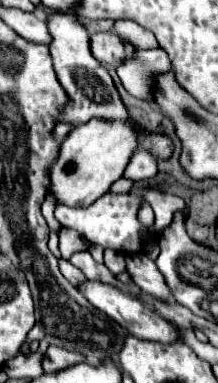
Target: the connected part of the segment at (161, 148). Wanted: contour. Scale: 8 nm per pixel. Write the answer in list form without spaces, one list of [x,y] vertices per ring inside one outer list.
[[[137,127],[137,129],[139,129],[139,149],[145,149],[145,147],[147,147],[149,151],[153,151],[153,155],[155,155],[157,159],[167,159],[167,157],[171,155],[173,143],[171,143],[169,137],[147,133],[147,131],[143,131],[141,127]]]

